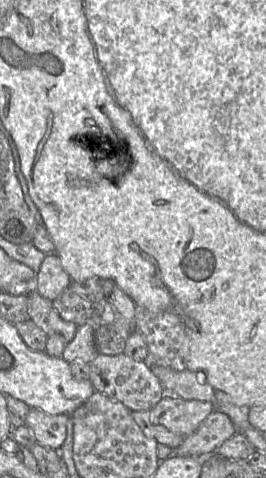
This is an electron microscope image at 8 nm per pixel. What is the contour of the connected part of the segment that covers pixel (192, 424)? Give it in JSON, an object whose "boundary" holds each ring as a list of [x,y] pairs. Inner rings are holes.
{"boundary":[[[165,394],[150,410],[150,420],[186,437],[195,432],[214,409],[211,402]]]}

